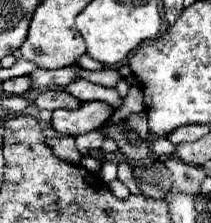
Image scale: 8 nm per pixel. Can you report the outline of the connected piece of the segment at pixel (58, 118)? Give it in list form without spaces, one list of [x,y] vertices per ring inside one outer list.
[[[82,102],[76,110],[54,110],[52,114],[52,128],[56,128],[60,134],[78,136],[86,134],[98,126],[102,126],[110,116],[114,108],[106,102]]]

